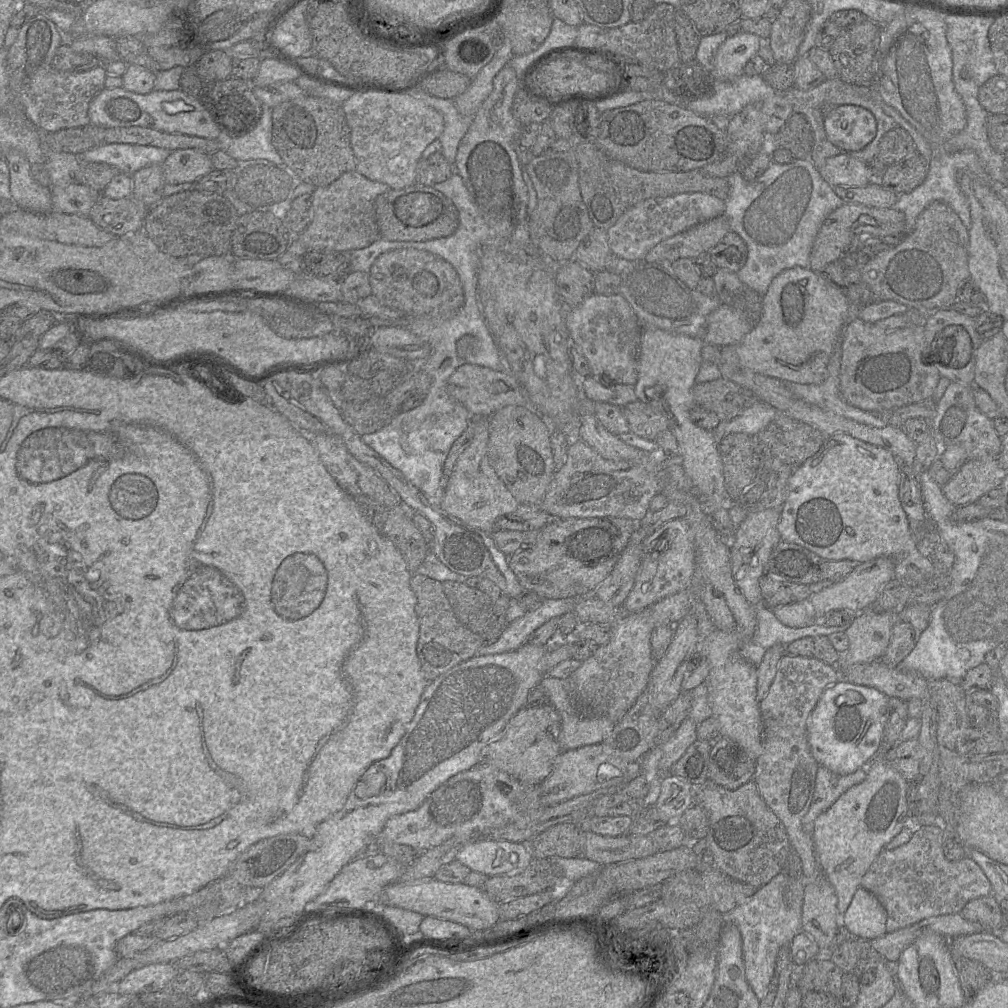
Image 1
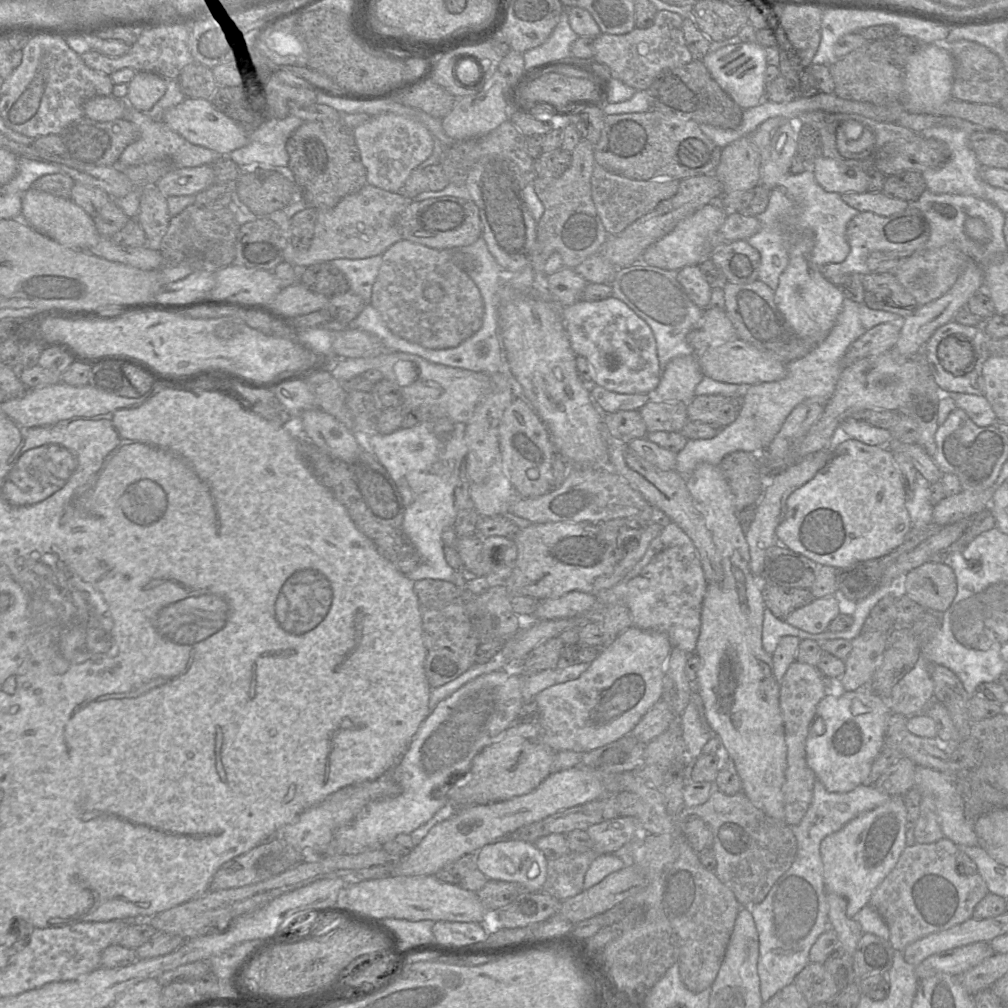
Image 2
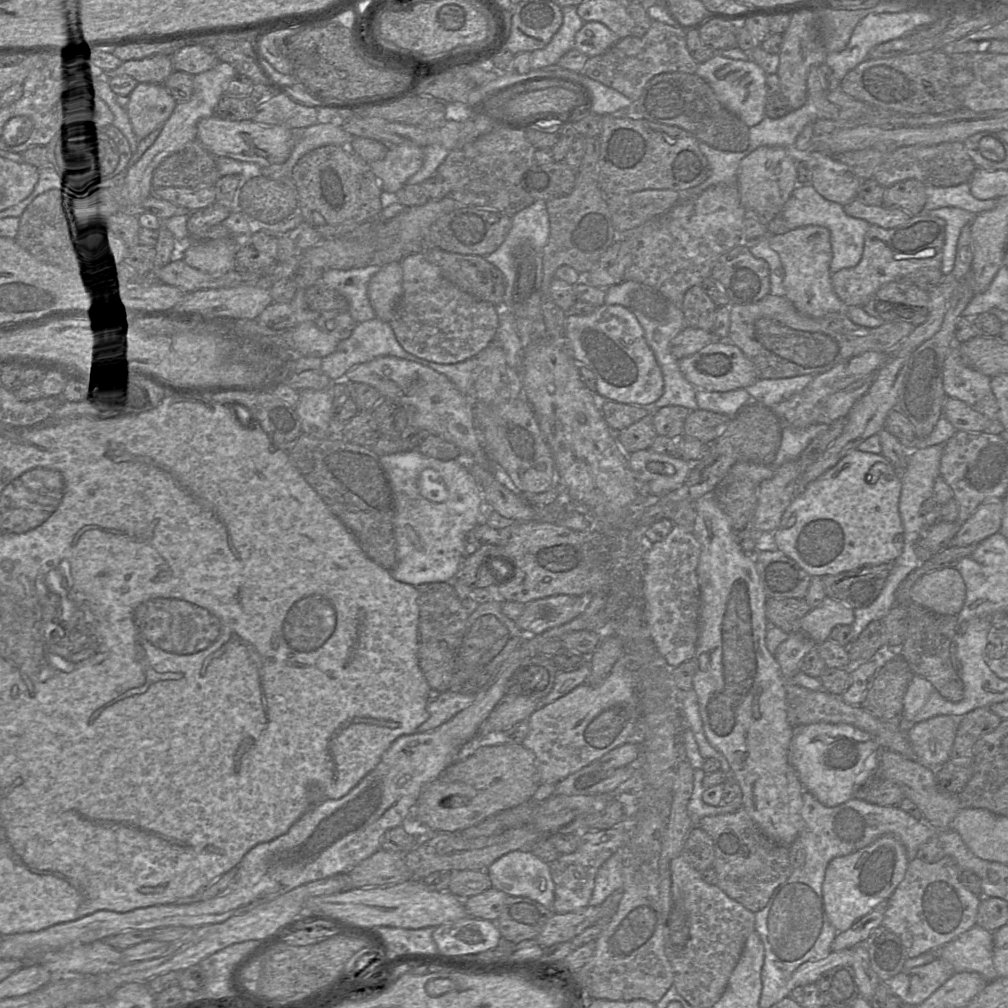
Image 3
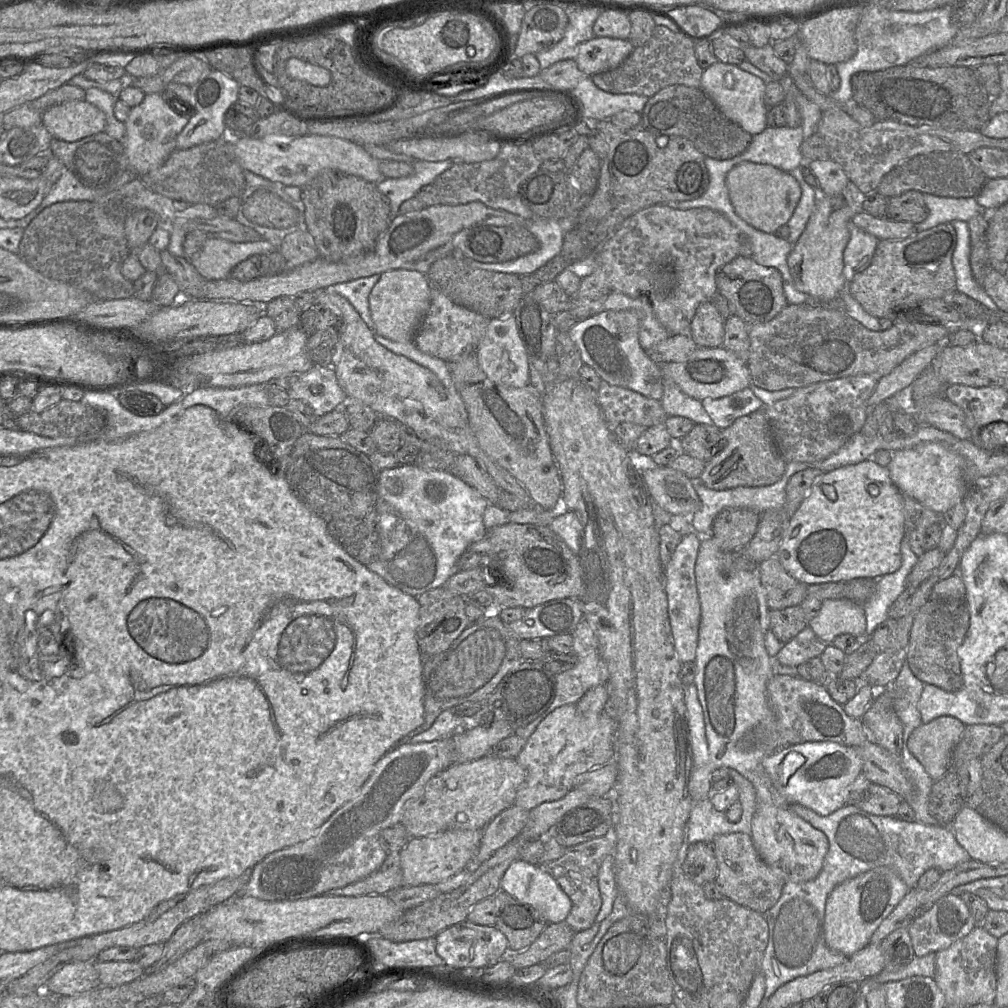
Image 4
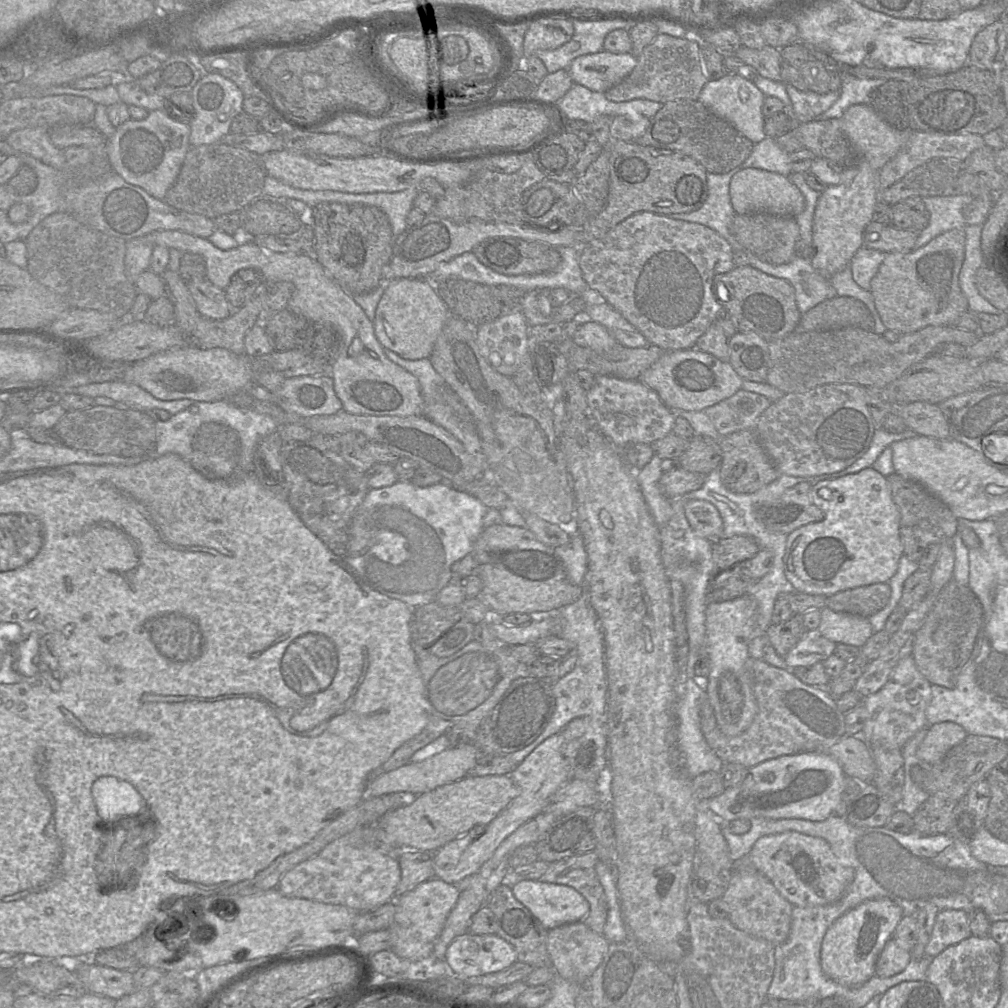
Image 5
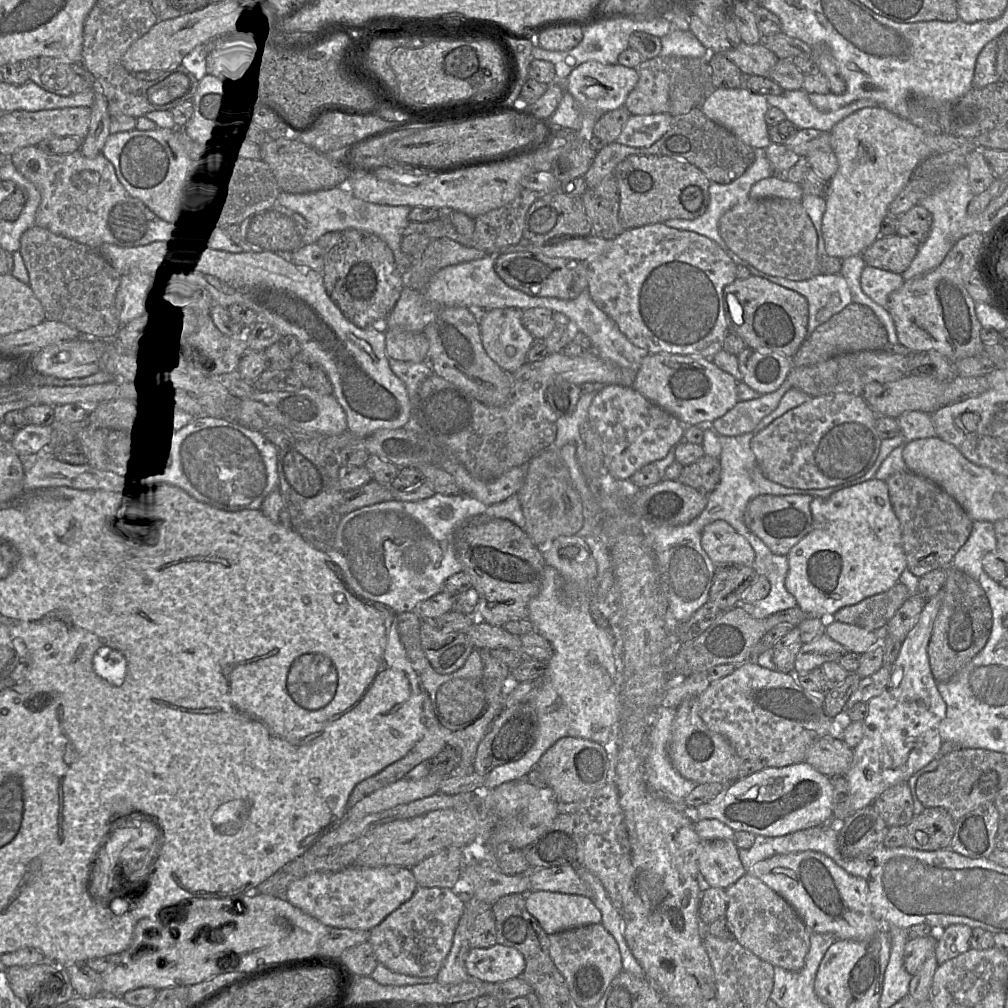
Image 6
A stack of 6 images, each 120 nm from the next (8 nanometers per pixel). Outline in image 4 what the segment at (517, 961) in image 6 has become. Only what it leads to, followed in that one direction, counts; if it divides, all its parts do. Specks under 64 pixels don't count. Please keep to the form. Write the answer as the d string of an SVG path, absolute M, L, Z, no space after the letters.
M465 920L441 931L436 937L436 951L452 968L486 968L500 961L509 947L505 936L496 926L483 926Z

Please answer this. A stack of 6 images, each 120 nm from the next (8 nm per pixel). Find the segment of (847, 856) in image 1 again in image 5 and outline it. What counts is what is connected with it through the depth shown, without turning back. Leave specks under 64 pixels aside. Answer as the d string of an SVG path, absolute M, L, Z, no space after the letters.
M888 898L864 901L840 916L827 930L821 948L821 967L837 983L856 987L875 976L875 964L903 917L902 909Z

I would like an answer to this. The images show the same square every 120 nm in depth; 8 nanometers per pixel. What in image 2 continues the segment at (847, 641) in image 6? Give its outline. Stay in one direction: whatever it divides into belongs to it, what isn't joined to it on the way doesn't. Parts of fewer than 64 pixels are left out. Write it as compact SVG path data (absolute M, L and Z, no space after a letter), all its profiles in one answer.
M840 596L814 598L811 603L796 609L785 619L786 623L811 634L828 630L830 622L840 613Z

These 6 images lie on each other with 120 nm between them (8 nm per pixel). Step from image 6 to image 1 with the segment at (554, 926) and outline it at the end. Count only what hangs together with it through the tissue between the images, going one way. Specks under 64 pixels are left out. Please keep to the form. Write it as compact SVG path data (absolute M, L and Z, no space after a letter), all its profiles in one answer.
M482 838L464 844L456 854L456 860L488 877L517 874L526 869L533 858L525 843Z

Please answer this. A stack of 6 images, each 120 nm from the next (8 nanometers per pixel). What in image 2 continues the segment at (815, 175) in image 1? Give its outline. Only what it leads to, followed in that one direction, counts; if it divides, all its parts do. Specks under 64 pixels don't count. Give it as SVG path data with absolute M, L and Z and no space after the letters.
M805 170L799 174L789 173L781 183L772 189L769 194L769 203L766 210L756 218L760 223L759 231L746 241L760 254L758 280L765 283L773 291L777 289L779 277L789 263L789 248L791 240L799 233L810 232L814 237L814 247L809 255L809 261L818 268L829 263L843 262L850 252L850 246L846 238L848 223L858 211L848 206L841 195L825 191L817 182L812 170Z

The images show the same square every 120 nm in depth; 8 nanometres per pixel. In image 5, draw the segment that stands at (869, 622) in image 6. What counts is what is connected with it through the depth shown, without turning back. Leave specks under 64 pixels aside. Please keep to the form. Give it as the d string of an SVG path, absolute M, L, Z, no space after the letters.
M875 583L838 592L828 597L825 607L869 618L885 608L890 597L888 583Z

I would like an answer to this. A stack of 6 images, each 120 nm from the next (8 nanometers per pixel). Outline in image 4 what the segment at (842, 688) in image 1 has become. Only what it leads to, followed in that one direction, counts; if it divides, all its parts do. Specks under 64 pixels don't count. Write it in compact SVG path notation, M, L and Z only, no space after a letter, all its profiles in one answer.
M830 741L804 742L779 748L762 761L778 793L790 804L799 804L821 816L828 816L845 805L846 795L855 778L862 772L856 748Z

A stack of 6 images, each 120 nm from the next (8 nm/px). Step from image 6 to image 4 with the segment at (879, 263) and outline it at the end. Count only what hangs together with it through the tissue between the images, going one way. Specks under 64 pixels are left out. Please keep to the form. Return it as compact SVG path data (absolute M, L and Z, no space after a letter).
M864 210L853 217L852 223L878 240L903 240L916 232L911 222L894 221L887 216L876 218Z

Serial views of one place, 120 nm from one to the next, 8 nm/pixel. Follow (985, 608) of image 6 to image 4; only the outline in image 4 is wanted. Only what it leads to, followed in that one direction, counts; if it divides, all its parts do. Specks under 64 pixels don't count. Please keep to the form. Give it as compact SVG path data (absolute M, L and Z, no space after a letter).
M930 598L916 614L907 647L907 664L924 684L935 685L947 692L958 692L963 687L958 648L970 627L968 601Z

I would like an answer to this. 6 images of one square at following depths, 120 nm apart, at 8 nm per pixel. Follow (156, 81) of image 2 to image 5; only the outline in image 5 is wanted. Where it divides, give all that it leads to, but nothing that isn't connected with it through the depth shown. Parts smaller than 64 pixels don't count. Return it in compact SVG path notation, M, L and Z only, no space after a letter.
M164 110L148 112L143 120L129 119L118 127L107 139L107 154L111 170L121 176L127 183L138 186L156 199L164 201L168 190L175 184L184 162L189 143L190 124L173 120Z

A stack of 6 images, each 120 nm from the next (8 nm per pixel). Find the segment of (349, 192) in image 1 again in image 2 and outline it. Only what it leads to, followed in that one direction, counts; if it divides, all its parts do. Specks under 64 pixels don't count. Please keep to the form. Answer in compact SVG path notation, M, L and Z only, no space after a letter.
M367 183L359 191L342 198L332 209L318 210L314 235L308 248L297 248L286 238L283 261L300 269L336 259L382 256L390 246L402 240L398 217L411 202L412 199L405 198L399 193L389 192Z

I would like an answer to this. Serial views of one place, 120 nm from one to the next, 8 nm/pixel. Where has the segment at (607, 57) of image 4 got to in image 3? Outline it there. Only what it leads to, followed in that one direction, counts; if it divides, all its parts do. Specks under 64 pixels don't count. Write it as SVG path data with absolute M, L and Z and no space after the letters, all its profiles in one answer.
M585 22L575 35L574 48L589 58L600 55L611 48L619 38L599 22Z

